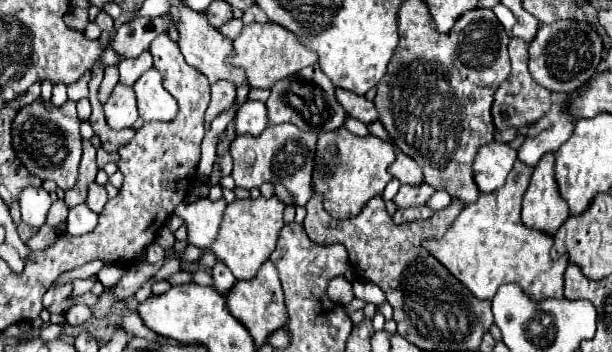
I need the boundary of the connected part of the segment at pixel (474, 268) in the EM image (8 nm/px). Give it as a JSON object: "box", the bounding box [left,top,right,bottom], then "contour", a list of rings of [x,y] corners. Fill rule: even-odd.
{"box":[425,162,567,300],"contour":[[[515,162],[505,186],[495,192],[481,194],[477,202],[465,206],[447,232],[437,240],[425,240],[427,248],[447,270],[461,280],[477,298],[491,300],[501,284],[517,282],[535,300],[563,298],[563,272],[567,266],[567,254],[551,260],[553,234],[539,232],[521,222],[523,194],[531,182],[531,166]]]}

